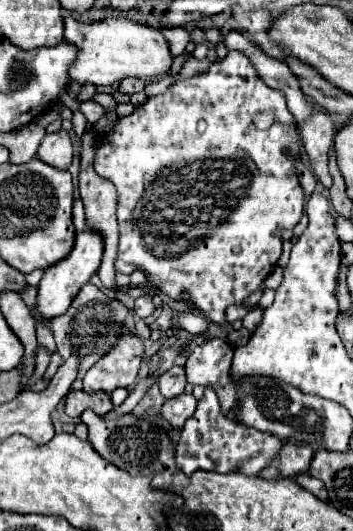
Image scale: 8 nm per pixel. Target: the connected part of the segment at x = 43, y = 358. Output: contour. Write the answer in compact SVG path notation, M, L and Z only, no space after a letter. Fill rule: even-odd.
M39 346L39 350L37 350L37 368L35 368L35 376L29 380L29 386L35 384L35 380L41 378L41 376L45 374L45 370L47 370L47 366L49 366L49 360L51 360L51 354L49 354L45 348Z

